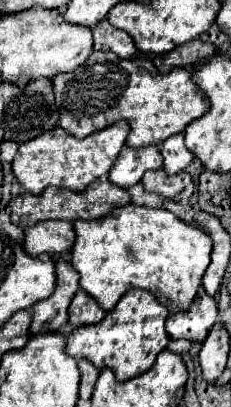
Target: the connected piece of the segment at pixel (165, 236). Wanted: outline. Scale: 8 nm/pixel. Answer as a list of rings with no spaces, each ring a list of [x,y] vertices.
[[[126,204],[102,220],[76,220],[74,224],[48,220],[34,224],[26,228],[24,248],[32,256],[38,256],[40,252],[68,254],[72,250],[72,266],[80,274],[82,290],[94,296],[106,312],[114,310],[130,288],[152,292],[170,312],[186,312],[196,298],[202,276],[210,264],[212,240],[200,228],[178,220],[164,208],[152,210]]]

